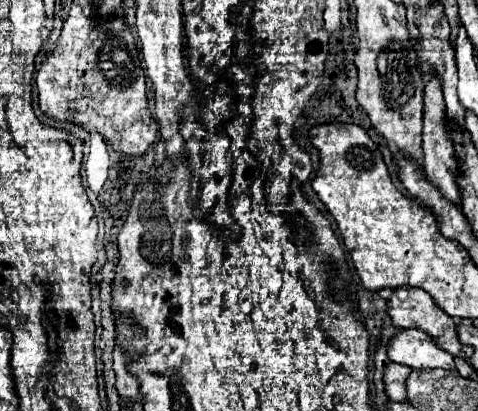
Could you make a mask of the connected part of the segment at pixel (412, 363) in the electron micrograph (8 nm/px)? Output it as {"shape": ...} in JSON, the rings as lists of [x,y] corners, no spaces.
{"shape":[[[399,329],[387,345],[387,355],[393,363],[411,369],[455,369],[453,355],[431,343],[419,329]]]}

